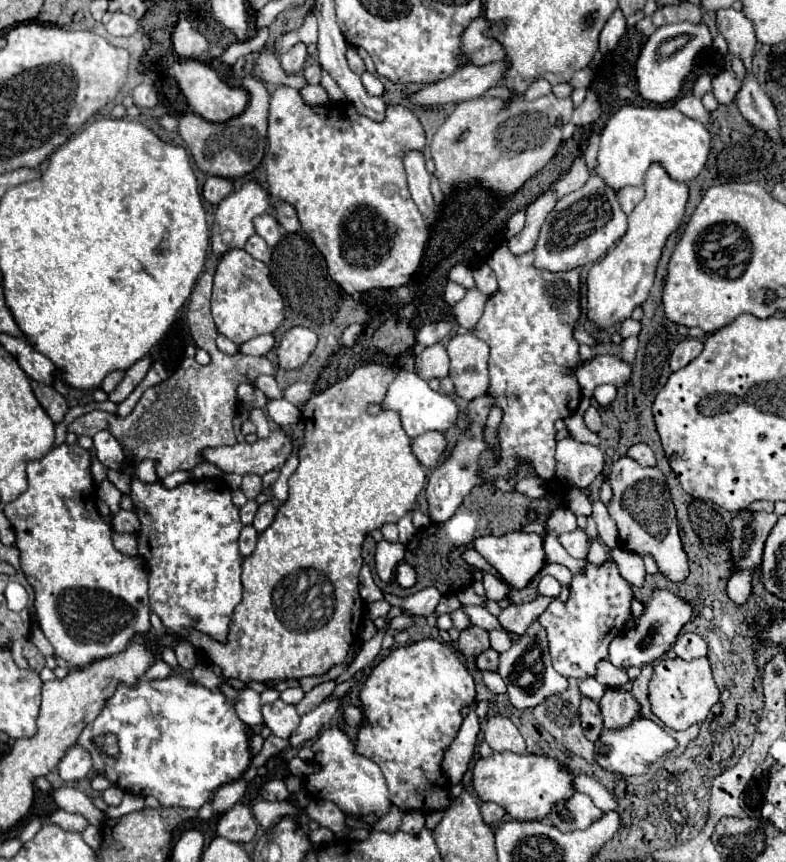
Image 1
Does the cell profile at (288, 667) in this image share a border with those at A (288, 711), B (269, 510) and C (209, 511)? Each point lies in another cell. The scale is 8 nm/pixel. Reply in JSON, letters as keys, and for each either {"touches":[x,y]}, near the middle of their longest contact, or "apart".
{"A":"apart","B":{"touches":[272,522]},"C":{"touches":[231,617]}}

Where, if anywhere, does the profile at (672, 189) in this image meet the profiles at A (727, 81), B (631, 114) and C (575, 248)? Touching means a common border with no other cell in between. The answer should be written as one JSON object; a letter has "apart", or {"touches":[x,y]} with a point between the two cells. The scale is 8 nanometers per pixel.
{"A":"apart","B":{"touches":[665,170]},"C":{"touches":[614,244]}}

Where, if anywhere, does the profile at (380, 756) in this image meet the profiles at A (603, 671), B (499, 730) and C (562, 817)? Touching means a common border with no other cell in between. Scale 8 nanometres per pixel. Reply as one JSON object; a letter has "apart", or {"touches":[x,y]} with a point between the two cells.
{"A":"apart","B":"apart","C":"apart"}

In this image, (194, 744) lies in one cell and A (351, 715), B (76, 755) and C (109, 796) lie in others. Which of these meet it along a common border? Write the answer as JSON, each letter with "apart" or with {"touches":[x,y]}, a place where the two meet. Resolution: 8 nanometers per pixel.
{"A":"apart","B":{"touches":[88,751]},"C":{"touches":[120,787]}}

